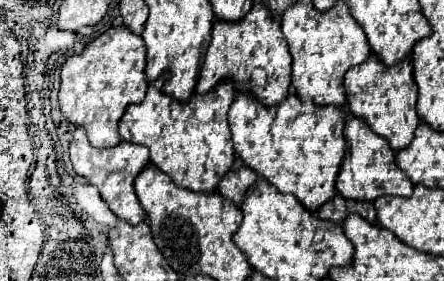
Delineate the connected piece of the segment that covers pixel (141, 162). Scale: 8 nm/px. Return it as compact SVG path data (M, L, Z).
M82 128L74 130L74 138L70 142L70 160L72 166L76 170L78 176L86 178L88 184L96 186L102 200L108 204L108 208L120 218L126 220L128 224L140 224L142 220L146 220L146 212L134 192L134 180L138 176L138 172L142 172L150 162L148 150L144 146L136 146L130 142L120 142L114 148L106 148L106 150L98 150L94 148L88 138L86 132L82 132Z

